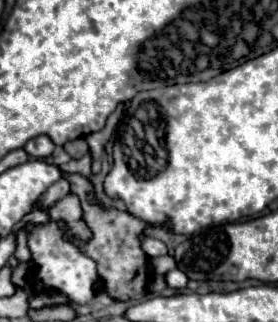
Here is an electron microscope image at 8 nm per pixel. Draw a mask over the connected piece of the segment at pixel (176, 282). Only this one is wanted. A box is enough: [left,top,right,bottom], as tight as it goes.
[165,268,189,288]

